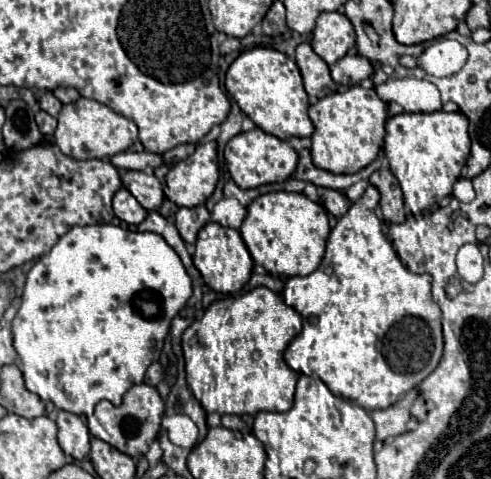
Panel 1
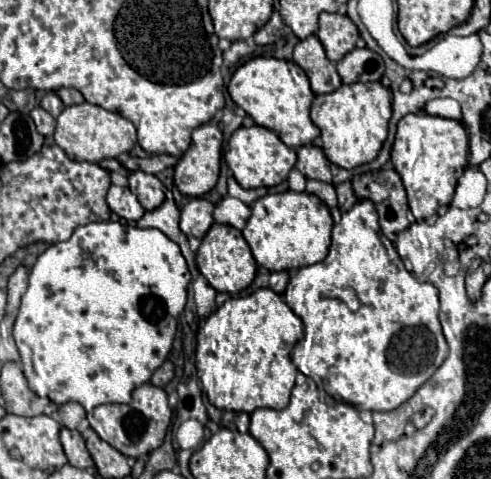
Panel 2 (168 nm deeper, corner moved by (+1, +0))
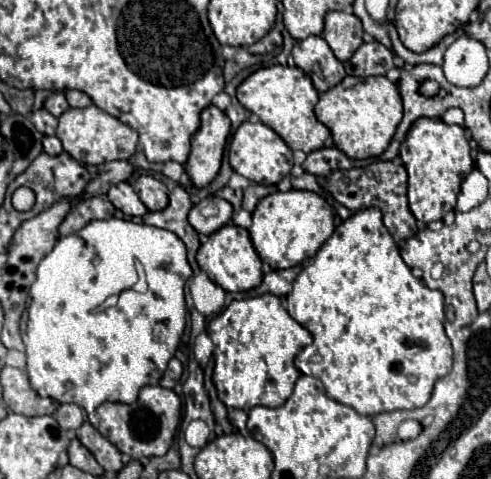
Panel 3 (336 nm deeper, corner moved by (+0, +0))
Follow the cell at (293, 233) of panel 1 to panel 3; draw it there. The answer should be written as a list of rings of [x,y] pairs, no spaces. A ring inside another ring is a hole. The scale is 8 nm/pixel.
[[[293,188],[289,192],[269,194],[257,204],[249,234],[261,260],[277,270],[277,268],[297,266],[303,260],[317,254],[317,250],[333,234],[333,230],[335,224],[329,202],[315,192]]]

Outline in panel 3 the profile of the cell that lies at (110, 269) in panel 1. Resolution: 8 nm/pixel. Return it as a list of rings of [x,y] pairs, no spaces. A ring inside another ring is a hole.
[[[107,218],[91,220],[79,232],[59,238],[53,252],[49,252],[37,268],[37,280],[31,286],[27,310],[21,322],[21,336],[27,348],[27,372],[35,392],[61,404],[77,404],[87,414],[95,412],[103,402],[135,404],[143,386],[159,384],[167,362],[179,346],[187,322],[183,286],[191,274],[185,244],[177,234],[155,226],[123,218]],[[135,258],[145,266],[149,290],[145,294],[135,294],[133,300],[119,300],[115,308],[107,308],[105,312],[93,312],[109,296],[119,296],[133,288],[137,280]]]

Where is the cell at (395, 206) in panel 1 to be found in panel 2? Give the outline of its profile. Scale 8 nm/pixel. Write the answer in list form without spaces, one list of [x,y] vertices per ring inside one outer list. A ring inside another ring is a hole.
[[[382,168],[380,172],[354,176],[352,188],[358,200],[372,200],[376,204],[384,234],[398,234],[410,226],[406,192],[394,168]],[[380,178],[384,182],[380,182]]]

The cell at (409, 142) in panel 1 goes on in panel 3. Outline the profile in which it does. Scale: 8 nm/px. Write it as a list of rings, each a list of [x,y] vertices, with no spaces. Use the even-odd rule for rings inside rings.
[[[421,118],[411,126],[399,156],[407,170],[407,198],[413,216],[423,224],[443,220],[443,216],[455,208],[461,182],[475,168],[465,128],[449,126],[443,120]]]

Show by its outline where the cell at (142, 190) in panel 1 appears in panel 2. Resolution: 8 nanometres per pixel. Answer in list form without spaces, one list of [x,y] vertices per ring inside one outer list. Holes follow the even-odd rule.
[[[134,172],[134,174],[128,174],[128,182],[130,182],[132,194],[136,194],[138,202],[146,210],[154,210],[164,202],[164,184],[154,174]]]

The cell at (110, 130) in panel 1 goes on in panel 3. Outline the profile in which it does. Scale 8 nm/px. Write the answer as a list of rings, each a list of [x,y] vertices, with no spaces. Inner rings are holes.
[[[93,104],[87,108],[69,108],[67,112],[63,112],[59,116],[59,126],[55,134],[63,142],[63,148],[69,156],[73,156],[79,164],[91,166],[99,166],[109,160],[129,160],[138,143],[138,132]]]

